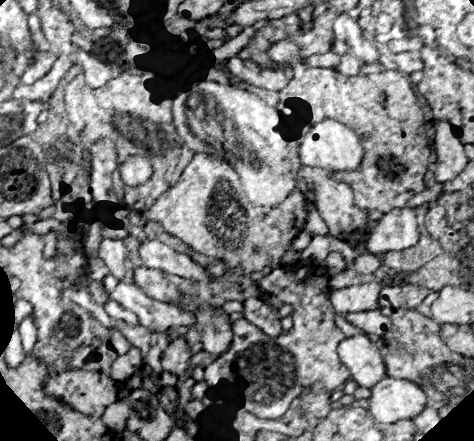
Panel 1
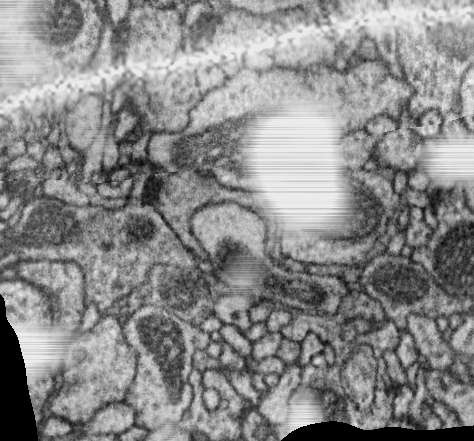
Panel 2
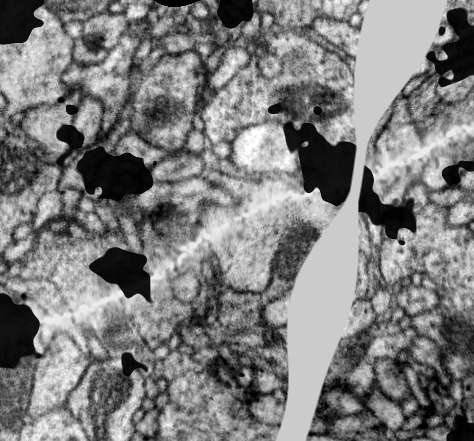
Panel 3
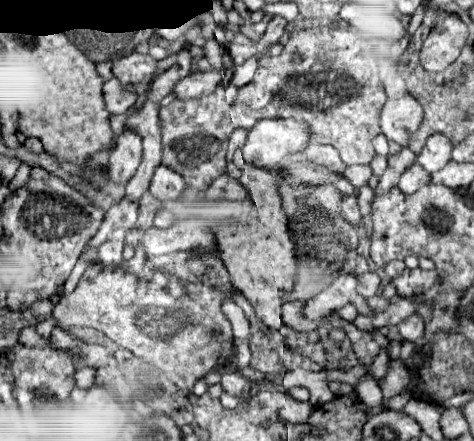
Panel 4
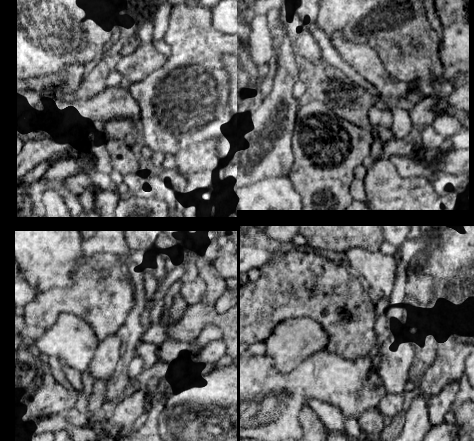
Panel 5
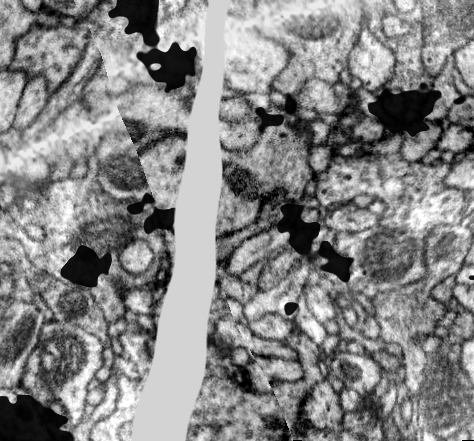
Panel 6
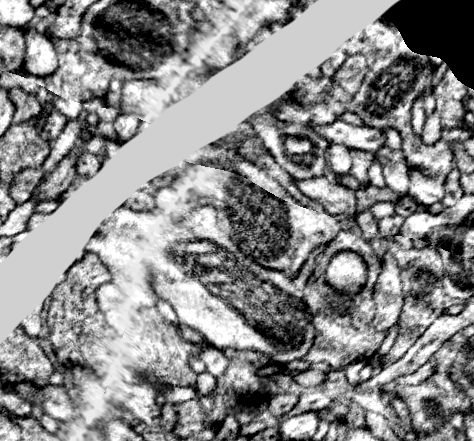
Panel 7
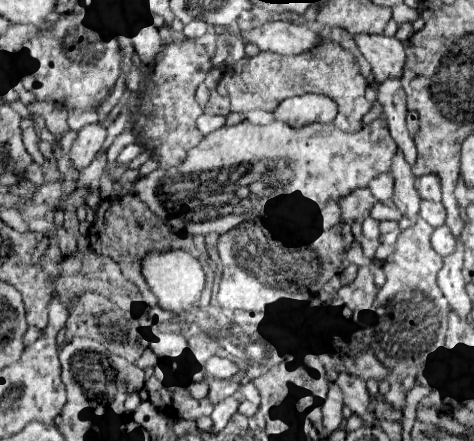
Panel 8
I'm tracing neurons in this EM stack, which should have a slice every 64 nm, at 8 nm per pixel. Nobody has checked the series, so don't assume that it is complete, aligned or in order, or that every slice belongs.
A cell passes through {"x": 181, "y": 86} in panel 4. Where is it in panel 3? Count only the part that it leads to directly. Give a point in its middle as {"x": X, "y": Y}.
{"x": 179, "y": 42}

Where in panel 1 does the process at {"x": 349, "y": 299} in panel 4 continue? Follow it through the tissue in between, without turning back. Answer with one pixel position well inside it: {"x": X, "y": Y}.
{"x": 152, "y": 255}

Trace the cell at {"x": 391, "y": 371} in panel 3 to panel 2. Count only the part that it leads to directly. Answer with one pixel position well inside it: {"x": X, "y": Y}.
{"x": 430, "y": 340}

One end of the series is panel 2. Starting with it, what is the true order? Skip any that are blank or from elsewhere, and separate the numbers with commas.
2, 8, 7, 5, 1, 6, 3, 4

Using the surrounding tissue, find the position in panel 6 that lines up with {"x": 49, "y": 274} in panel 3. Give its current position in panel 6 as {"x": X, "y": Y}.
{"x": 10, "y": 233}

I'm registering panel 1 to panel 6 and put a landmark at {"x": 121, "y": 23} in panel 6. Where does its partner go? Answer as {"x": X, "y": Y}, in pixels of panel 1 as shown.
{"x": 299, "y": 41}

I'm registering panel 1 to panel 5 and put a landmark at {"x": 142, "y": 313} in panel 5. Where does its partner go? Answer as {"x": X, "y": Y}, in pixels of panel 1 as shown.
{"x": 253, "y": 6}

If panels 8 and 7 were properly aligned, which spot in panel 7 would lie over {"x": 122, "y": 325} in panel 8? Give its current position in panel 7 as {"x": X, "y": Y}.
{"x": 415, "y": 274}

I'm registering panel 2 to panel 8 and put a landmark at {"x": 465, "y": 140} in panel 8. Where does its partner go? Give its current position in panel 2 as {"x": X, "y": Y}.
{"x": 462, "y": 70}

